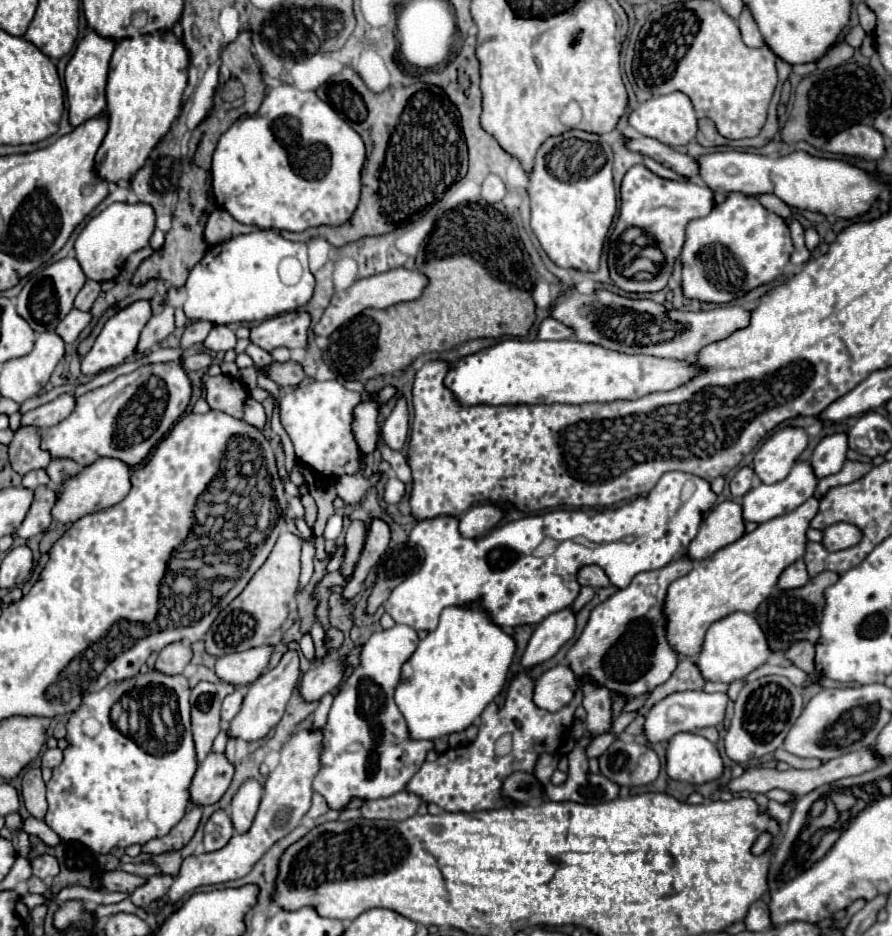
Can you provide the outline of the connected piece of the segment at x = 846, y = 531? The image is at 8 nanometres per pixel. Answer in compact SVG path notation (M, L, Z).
M833 524L823 532L825 536L821 544L825 544L825 548L829 548L831 552L837 552L841 548L851 548L853 544L857 544L857 540L861 540L861 532L857 532L853 524Z

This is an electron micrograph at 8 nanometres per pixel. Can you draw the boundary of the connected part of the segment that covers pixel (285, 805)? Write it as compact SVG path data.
M307 720L305 724L297 726L297 730L289 736L289 740L281 748L281 762L279 766L269 772L269 778L263 788L261 804L255 814L255 820L251 828L245 834L233 834L231 840L215 850L215 852L203 852L203 854L191 854L183 860L179 874L175 876L173 886L167 892L167 902L175 904L181 900L189 890L195 890L199 886L209 884L223 884L229 880L243 878L251 872L251 868L257 864L257 860L281 838L285 838L291 830L295 830L301 824L301 818L311 808L311 796L313 788L311 782L315 774L321 770L321 746L323 746L323 728L313 728L313 722Z

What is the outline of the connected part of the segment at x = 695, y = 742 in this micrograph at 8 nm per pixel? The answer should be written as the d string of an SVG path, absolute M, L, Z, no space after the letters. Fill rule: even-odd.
M679 732L667 742L667 774L673 780L705 784L717 780L723 772L719 750L705 736Z

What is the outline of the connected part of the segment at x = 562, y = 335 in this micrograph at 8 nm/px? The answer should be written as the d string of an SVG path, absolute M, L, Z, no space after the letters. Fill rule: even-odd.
M545 318L539 324L537 338L539 340L565 340L565 338L573 338L573 330L565 328L565 324L561 324L561 322L553 320L553 318Z

